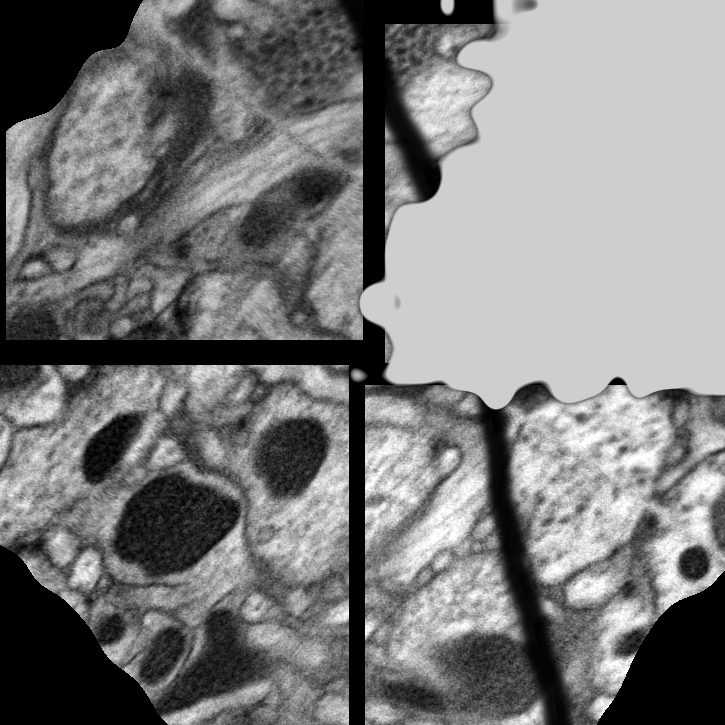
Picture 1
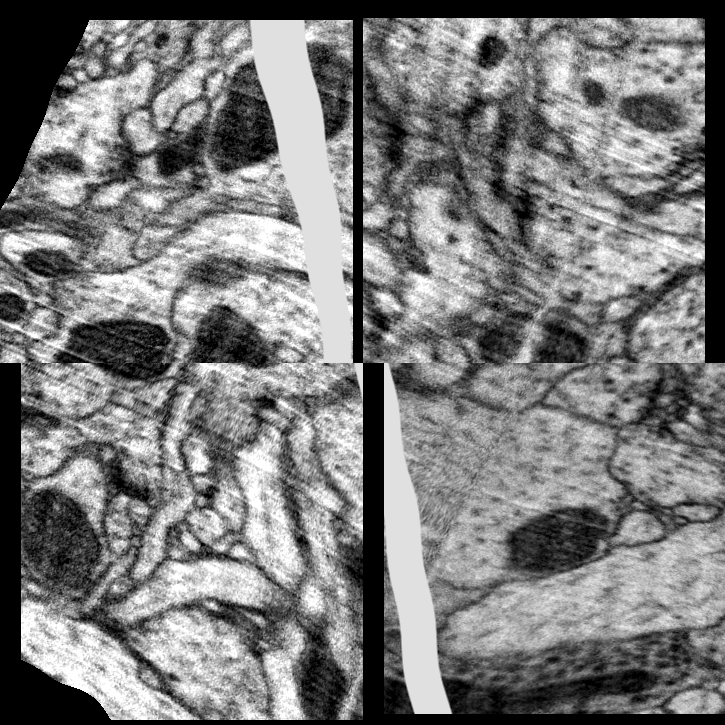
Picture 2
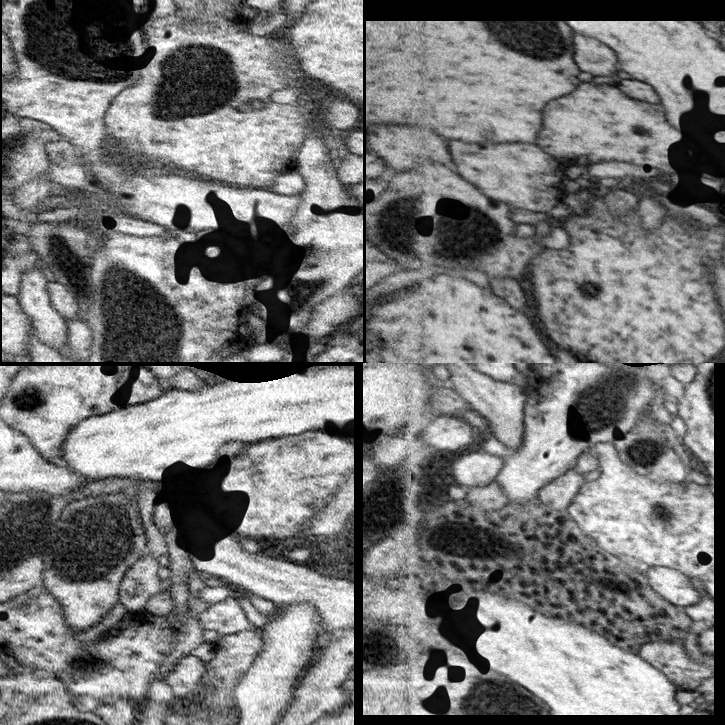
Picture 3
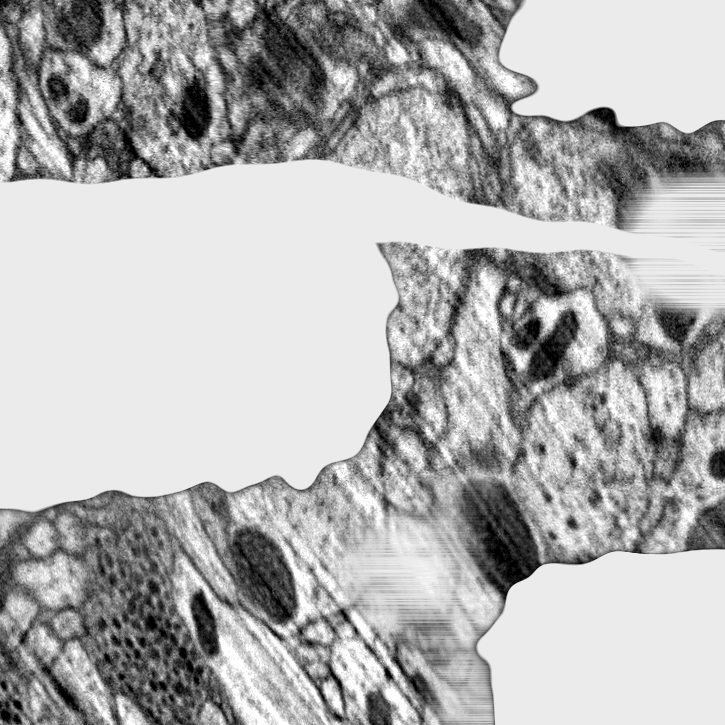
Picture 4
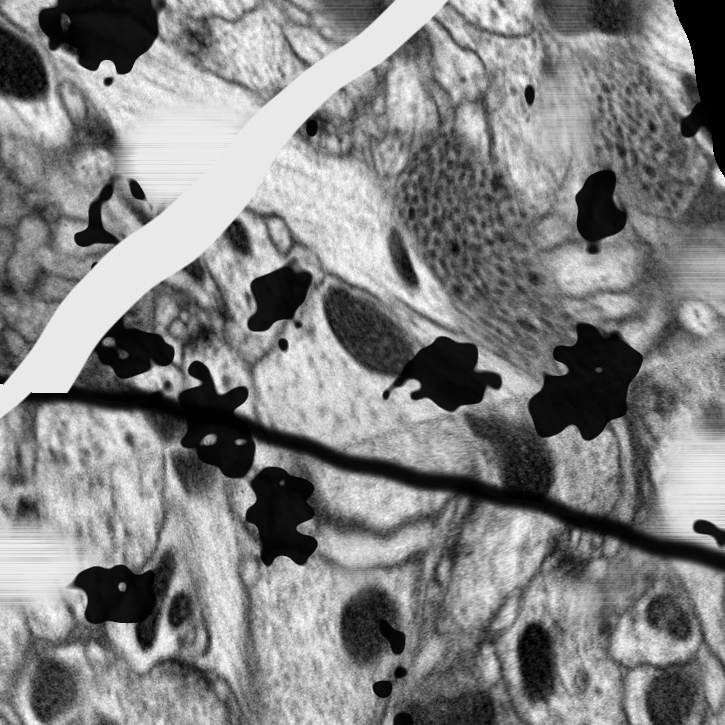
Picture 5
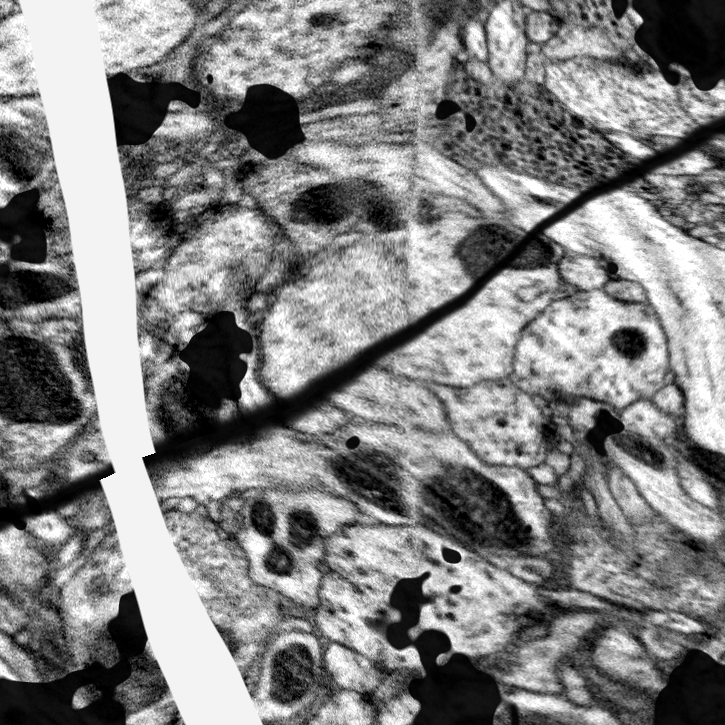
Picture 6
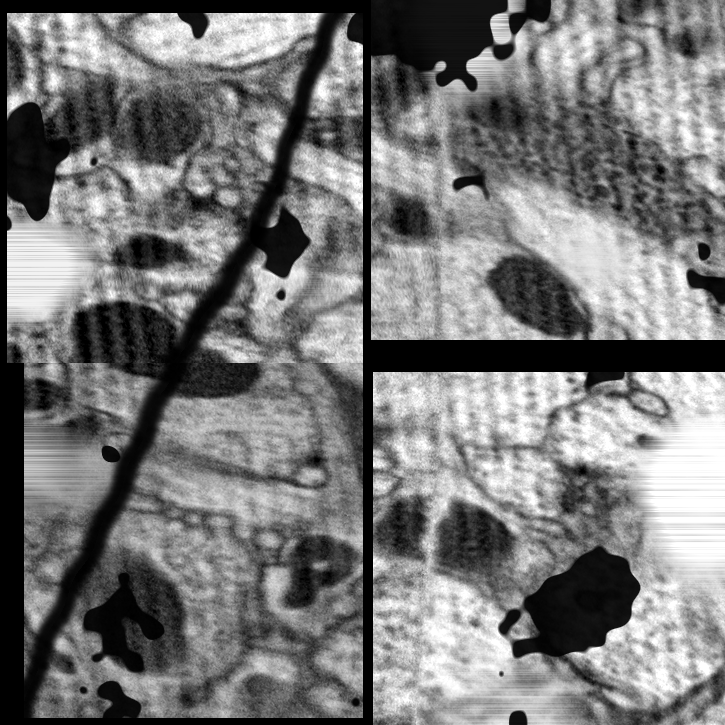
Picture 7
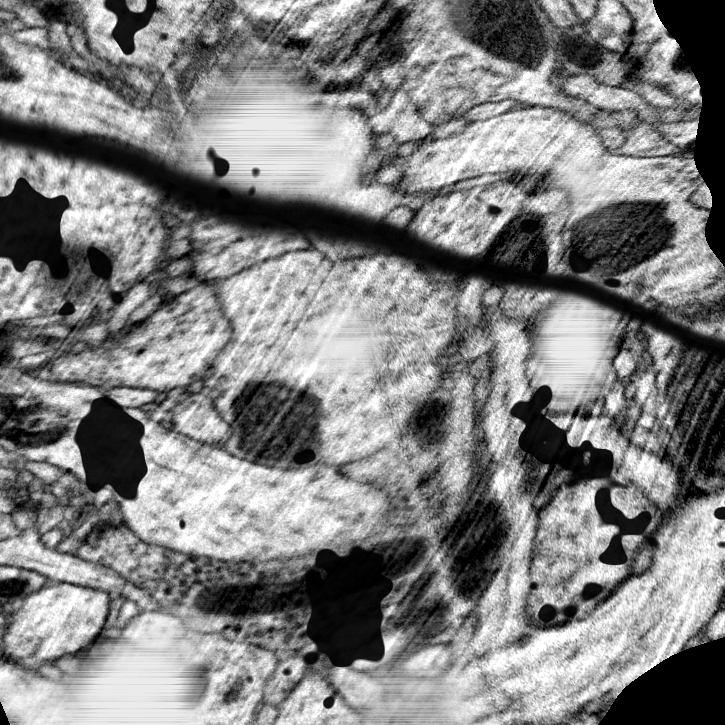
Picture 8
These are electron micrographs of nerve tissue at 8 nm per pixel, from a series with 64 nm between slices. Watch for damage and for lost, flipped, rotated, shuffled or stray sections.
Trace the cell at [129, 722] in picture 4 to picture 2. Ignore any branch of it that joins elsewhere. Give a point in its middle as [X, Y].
[692, 704]

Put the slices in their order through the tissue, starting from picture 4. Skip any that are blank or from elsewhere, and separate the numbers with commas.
4, 5, 6, 1, 7, 3, 2, 8

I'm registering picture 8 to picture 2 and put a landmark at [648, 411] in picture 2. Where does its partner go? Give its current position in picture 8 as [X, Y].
[189, 271]

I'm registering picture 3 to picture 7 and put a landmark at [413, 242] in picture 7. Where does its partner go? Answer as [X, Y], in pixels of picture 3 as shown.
[384, 675]

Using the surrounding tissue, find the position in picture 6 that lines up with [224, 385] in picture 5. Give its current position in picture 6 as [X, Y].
[500, 424]

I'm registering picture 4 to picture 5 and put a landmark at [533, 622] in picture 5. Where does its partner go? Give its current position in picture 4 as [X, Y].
[193, 141]

